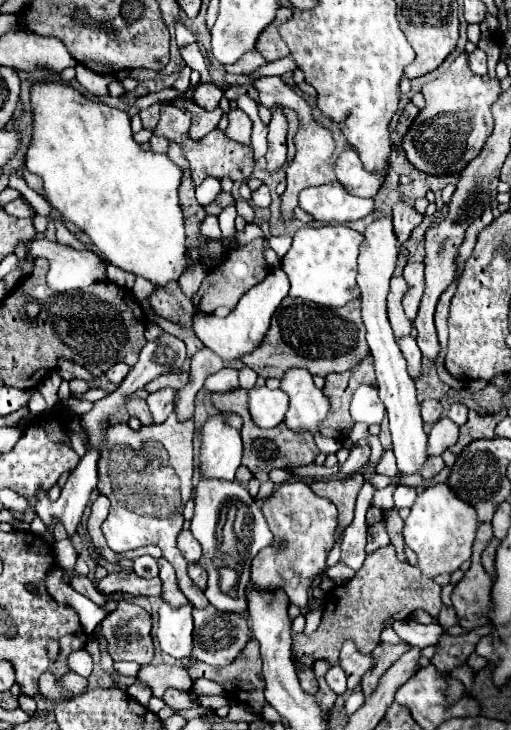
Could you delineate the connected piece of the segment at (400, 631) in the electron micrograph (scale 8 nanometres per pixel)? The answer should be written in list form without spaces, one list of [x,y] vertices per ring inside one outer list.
[[[400,620],[396,624],[392,624],[394,632],[400,636],[400,640],[408,642],[410,646],[418,646],[418,648],[426,648],[438,642],[438,638],[444,633],[443,628],[438,622],[432,622],[428,626],[418,624],[414,620]]]

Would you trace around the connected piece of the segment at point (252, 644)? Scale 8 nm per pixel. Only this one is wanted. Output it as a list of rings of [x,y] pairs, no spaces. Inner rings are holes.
[[[250,640],[248,646],[244,648],[242,656],[236,658],[230,666],[208,666],[204,662],[194,662],[188,668],[188,674],[192,680],[198,678],[206,678],[212,682],[218,682],[226,696],[248,704],[256,714],[262,714],[262,708],[266,706],[266,698],[262,698],[264,694],[264,682],[260,676],[260,652],[258,652],[258,644],[256,640]]]

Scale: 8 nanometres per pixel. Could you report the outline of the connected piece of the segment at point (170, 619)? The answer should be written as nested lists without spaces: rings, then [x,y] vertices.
[[[162,604],[160,608],[160,622],[158,622],[158,642],[162,652],[174,656],[174,658],[190,658],[192,656],[192,606],[184,608],[168,608],[168,604]]]

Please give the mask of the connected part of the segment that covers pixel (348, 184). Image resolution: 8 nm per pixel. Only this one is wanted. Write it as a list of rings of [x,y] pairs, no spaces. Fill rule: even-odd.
[[[344,150],[334,162],[334,174],[338,182],[352,194],[360,198],[374,198],[382,186],[380,176],[366,172],[354,150]]]

